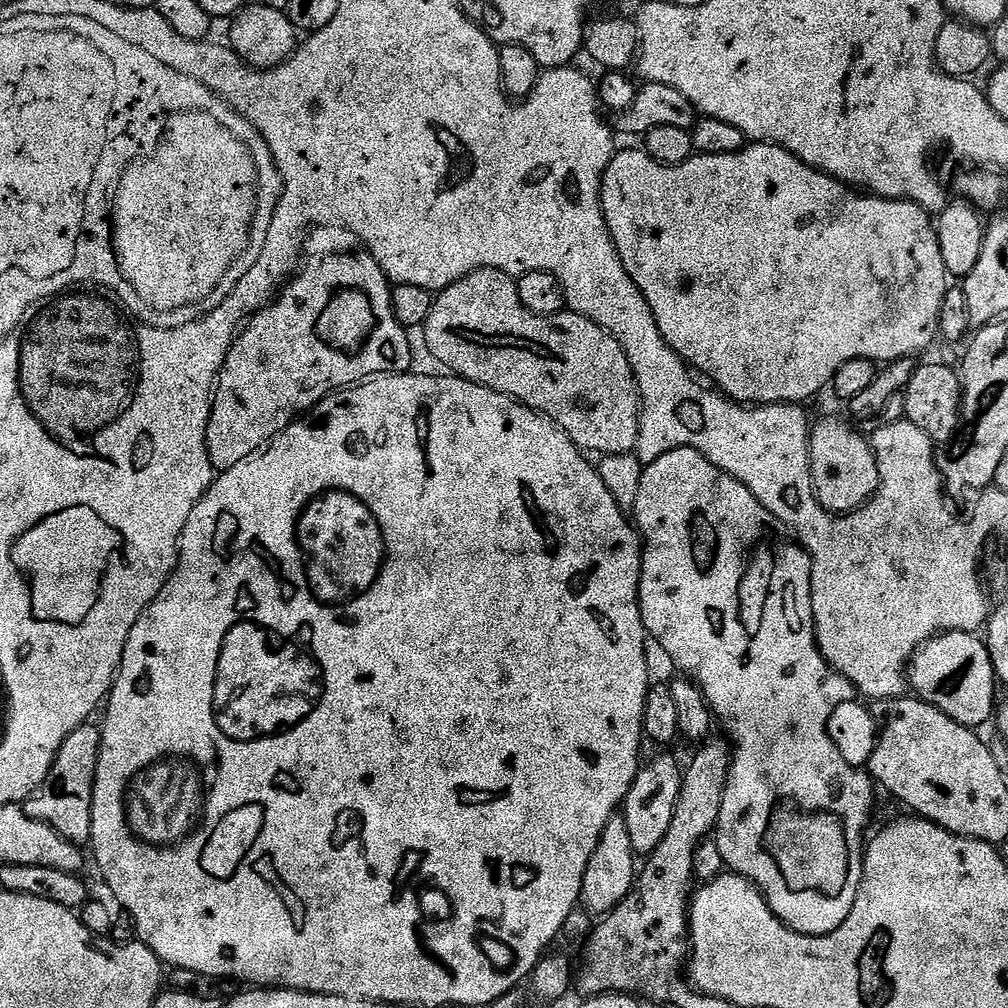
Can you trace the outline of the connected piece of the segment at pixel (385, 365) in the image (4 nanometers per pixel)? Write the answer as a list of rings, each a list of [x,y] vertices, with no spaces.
[[[360,250],[356,253],[312,252],[307,256],[308,253],[303,257],[302,267],[283,285],[282,291],[275,297],[274,302],[261,308],[255,316],[247,321],[246,327],[233,340],[232,348],[228,351],[228,357],[224,360],[224,366],[220,369],[212,397],[210,422],[206,430],[210,462],[217,473],[230,470],[234,466],[238,466],[238,462],[249,460],[250,457],[267,448],[276,439],[276,435],[283,432],[301,414],[311,412],[325,396],[330,396],[339,389],[361,383],[370,376],[379,376],[383,369],[402,368],[404,364],[408,363],[408,348],[405,344],[404,334],[400,332],[404,325],[392,320],[391,308],[388,308],[388,299],[392,296],[393,285],[390,283],[388,275],[382,270],[382,266],[378,266],[375,258],[366,250]]]

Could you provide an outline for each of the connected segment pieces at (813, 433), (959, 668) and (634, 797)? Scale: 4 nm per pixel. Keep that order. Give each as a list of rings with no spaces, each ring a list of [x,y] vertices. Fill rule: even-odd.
[[[828,416],[811,425],[808,441],[808,456],[812,459],[812,486],[816,489],[816,501],[833,514],[851,514],[864,507],[876,495],[880,485],[878,462],[872,450],[869,437],[855,432],[853,425],[847,419],[839,420],[836,416]]]
[[[942,632],[926,641],[908,665],[906,673],[913,692],[942,714],[964,728],[980,730],[993,719],[998,707],[998,681],[990,662],[988,645],[979,635],[970,632]]]
[[[656,756],[649,764],[647,761],[634,778],[622,805],[622,815],[626,831],[630,834],[630,845],[637,857],[651,856],[658,842],[666,838],[666,830],[670,830],[670,822],[674,818],[674,806],[678,802],[681,779],[682,764],[672,756]]]

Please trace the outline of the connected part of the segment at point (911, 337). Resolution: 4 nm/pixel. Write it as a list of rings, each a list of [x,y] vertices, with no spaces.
[[[752,142],[730,154],[694,154],[681,164],[659,164],[647,151],[639,151],[617,151],[604,172],[600,205],[606,226],[622,258],[622,266],[626,266],[626,274],[630,274],[638,290],[642,290],[664,341],[682,357],[689,369],[705,372],[713,380],[711,383],[728,399],[749,406],[803,405],[804,400],[818,395],[823,388],[827,389],[834,374],[838,374],[846,362],[891,362],[916,358],[919,352],[926,351],[938,340],[942,302],[950,287],[950,277],[946,262],[942,262],[933,217],[914,202],[857,194],[849,185],[824,172],[817,172],[777,144]]]

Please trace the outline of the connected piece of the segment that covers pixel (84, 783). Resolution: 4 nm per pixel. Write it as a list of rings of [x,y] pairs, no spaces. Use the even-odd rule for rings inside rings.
[[[89,722],[78,726],[78,730],[74,730],[74,734],[66,738],[66,742],[62,742],[46,778],[26,804],[30,818],[49,824],[65,839],[73,842],[87,841],[92,834],[92,799],[101,733],[101,729],[94,725],[95,723]]]

